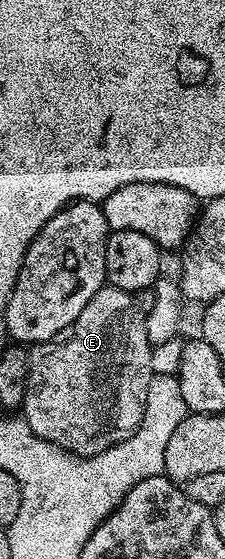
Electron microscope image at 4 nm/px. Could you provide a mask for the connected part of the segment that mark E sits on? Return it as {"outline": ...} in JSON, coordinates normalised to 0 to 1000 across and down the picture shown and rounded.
{"outline":[[[480,506],[453,510],[404,542],[351,556],[351,571],[218,610],[178,610],[124,626],[129,669],[111,694],[102,744],[111,755],[173,778],[338,818],[440,814],[511,792],[547,792],[618,764],[653,721],[653,692],[671,692],[676,628],[653,603],[649,562],[600,549],[587,524],[516,517]]]}

